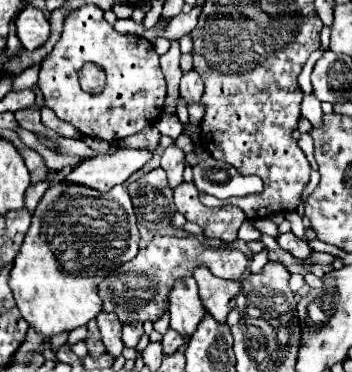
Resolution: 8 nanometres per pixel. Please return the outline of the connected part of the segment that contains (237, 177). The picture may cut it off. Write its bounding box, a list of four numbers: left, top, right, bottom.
[192,157,264,199]

